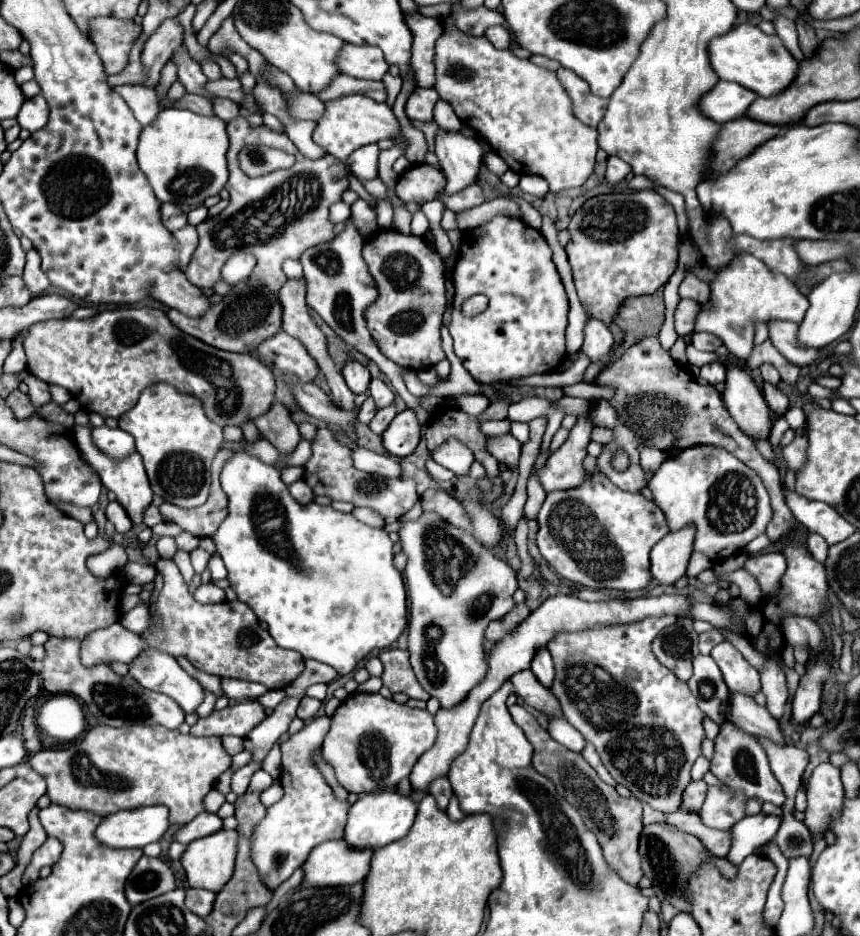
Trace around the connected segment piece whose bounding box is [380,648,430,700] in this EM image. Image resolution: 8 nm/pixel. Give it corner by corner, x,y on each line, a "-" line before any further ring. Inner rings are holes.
398,648
384,650
380,654
380,660
384,664
382,682
384,682
384,686
390,688
392,694
406,692
410,698
418,698
418,700
428,700
430,698
430,694
426,694
426,690
422,690
422,686
418,684
418,680
414,676
414,670
408,662
408,652
406,650
398,650

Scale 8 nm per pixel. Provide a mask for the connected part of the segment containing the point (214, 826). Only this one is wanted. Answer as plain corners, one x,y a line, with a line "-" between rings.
202,812
198,814
192,822
188,822
184,828
180,828
174,836
174,840
182,842
182,844
190,844
192,840
198,840
198,838
204,838
204,836
210,836
214,832
222,830
222,818
218,814
208,814
208,812

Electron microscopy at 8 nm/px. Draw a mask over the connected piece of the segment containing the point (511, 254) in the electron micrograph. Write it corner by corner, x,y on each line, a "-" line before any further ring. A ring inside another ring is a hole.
500,214
494,216
490,222
474,230
468,230
462,246
464,248
460,248
458,260
452,270
454,310
452,310
452,322
448,330
454,340
454,352
462,360
470,376
480,384
490,384
494,380
524,378
524,376
556,370
566,358
564,332
568,326
568,300
566,300
562,280
552,262
552,250
544,240
544,236
538,230
530,228
524,220
508,218
-
474,294
486,294
490,302
482,314
466,318
460,306
468,296

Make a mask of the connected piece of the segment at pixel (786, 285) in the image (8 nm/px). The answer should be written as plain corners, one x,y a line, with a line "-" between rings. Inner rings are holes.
738,254
730,266
718,270
716,280
710,284
710,290
710,308
700,310
696,318
696,330
718,336
730,354
742,360
752,354
752,328
756,320
768,322
770,318
780,318
800,324
808,310
806,296
802,296
786,276
770,272
758,258
750,254

